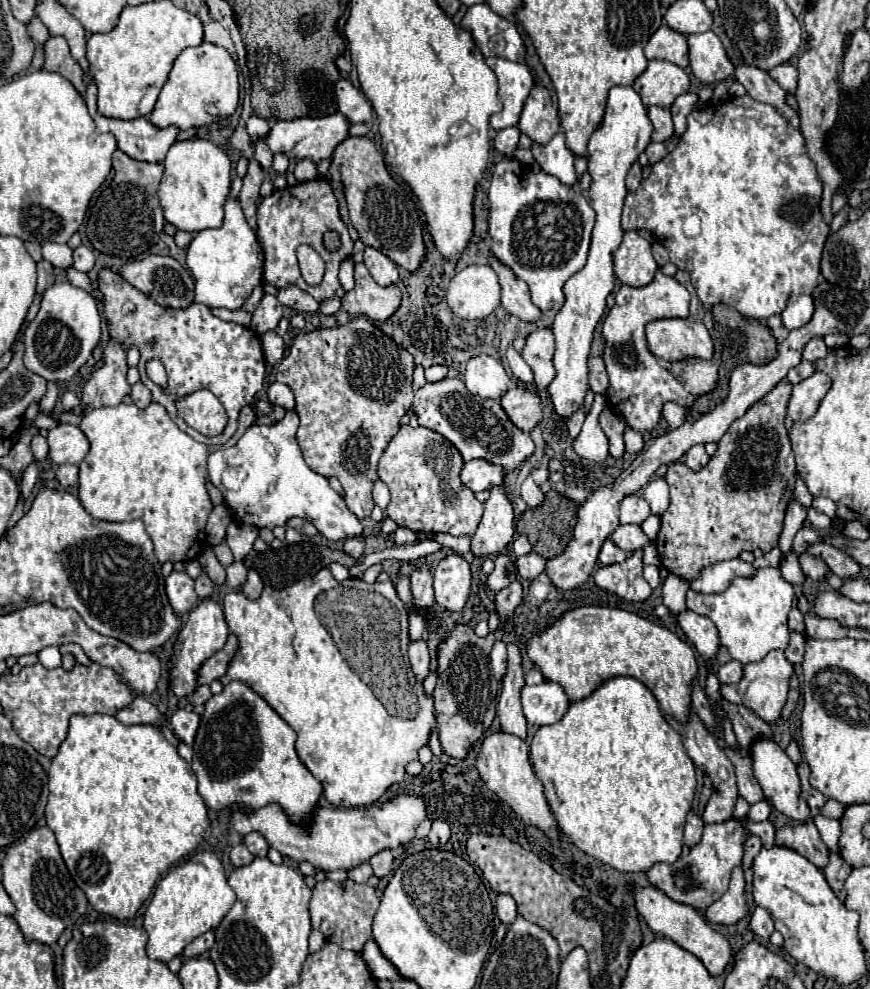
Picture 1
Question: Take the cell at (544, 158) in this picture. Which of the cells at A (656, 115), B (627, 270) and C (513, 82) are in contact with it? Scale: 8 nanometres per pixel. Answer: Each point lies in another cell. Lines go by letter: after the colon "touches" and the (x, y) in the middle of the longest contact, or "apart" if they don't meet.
A: apart
B: apart
C: apart

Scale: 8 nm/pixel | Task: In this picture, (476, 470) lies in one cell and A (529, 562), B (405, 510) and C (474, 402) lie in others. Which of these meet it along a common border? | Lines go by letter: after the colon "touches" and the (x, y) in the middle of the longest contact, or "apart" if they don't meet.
A: apart
B: touches (462, 481)
C: touches (488, 461)

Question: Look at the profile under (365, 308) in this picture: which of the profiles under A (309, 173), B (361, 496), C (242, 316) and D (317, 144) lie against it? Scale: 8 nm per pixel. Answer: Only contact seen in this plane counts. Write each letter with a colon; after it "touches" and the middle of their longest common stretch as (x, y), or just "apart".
A: apart
B: touches (363, 315)
C: apart
D: apart

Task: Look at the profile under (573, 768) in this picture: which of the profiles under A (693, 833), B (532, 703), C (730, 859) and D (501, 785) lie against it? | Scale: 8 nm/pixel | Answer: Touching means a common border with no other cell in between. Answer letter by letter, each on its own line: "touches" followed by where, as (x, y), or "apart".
A: touches (684, 826)
B: touches (558, 720)
C: touches (663, 862)
D: touches (542, 789)

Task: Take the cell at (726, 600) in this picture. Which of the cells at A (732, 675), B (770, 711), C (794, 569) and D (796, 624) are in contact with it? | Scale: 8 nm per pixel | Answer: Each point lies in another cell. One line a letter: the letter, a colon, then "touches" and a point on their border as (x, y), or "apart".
A: touches (737, 660)
B: touches (764, 656)
C: touches (784, 578)
D: touches (787, 618)

